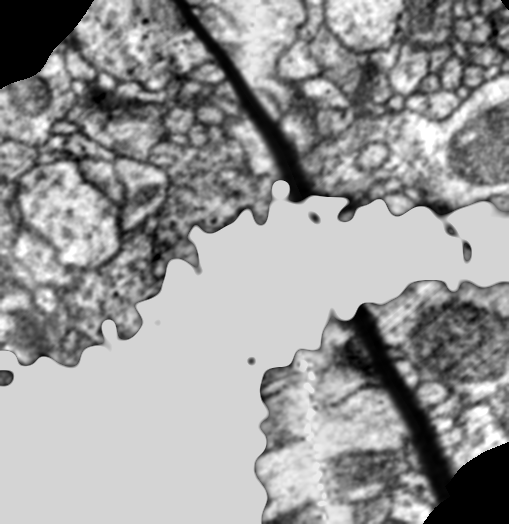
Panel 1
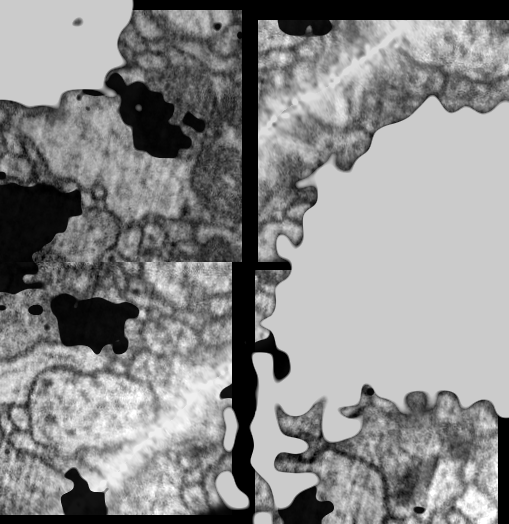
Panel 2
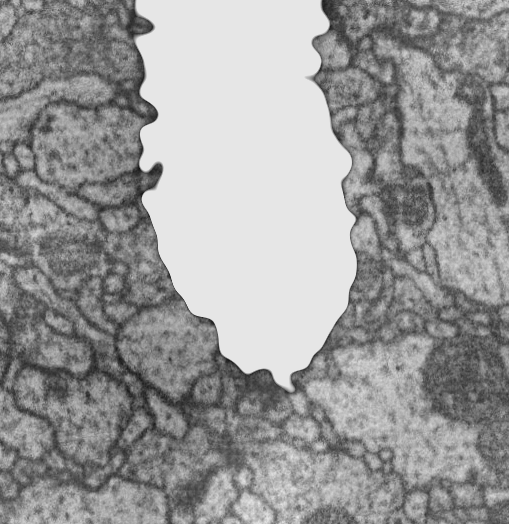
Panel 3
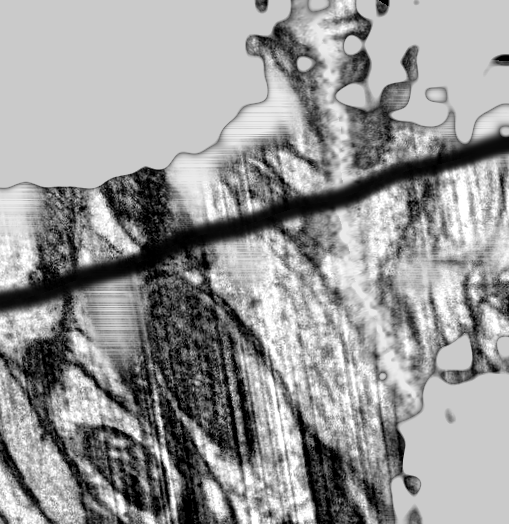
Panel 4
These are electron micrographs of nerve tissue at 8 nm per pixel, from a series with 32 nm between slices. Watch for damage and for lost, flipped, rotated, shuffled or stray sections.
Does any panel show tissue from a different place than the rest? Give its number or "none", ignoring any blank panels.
4

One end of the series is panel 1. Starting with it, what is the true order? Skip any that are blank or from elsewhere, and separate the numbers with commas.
1, 3, 2

